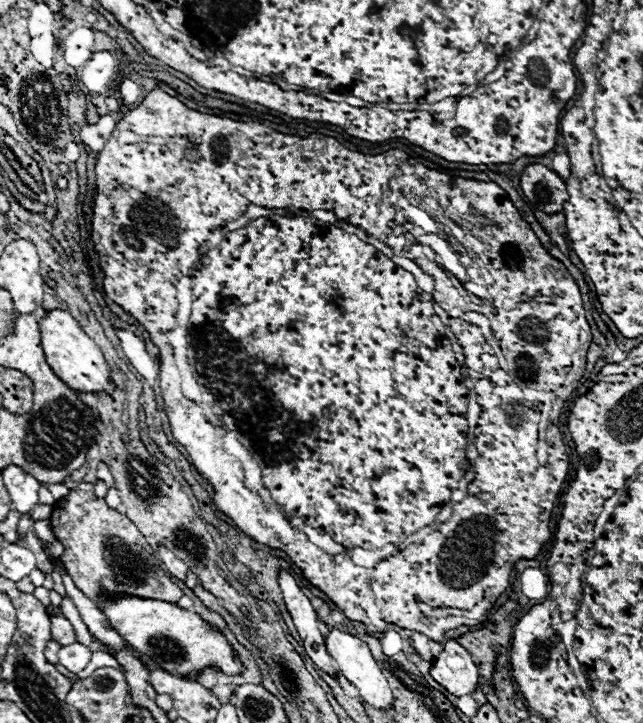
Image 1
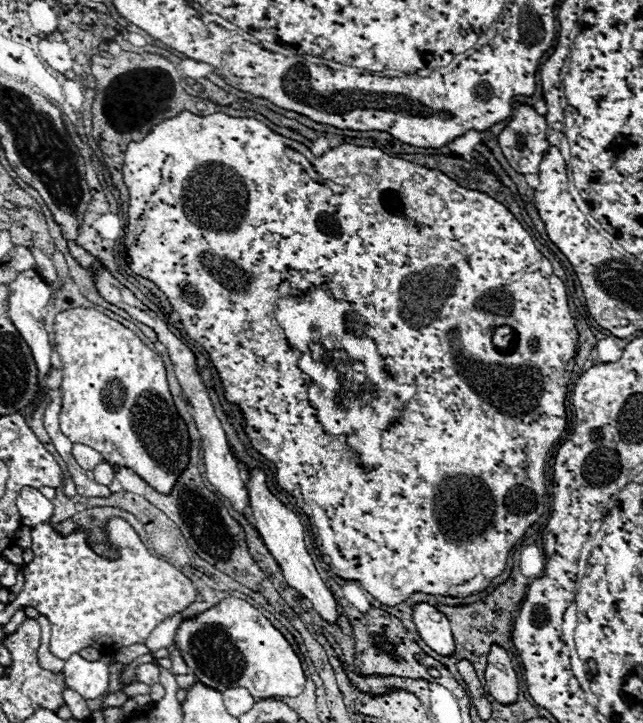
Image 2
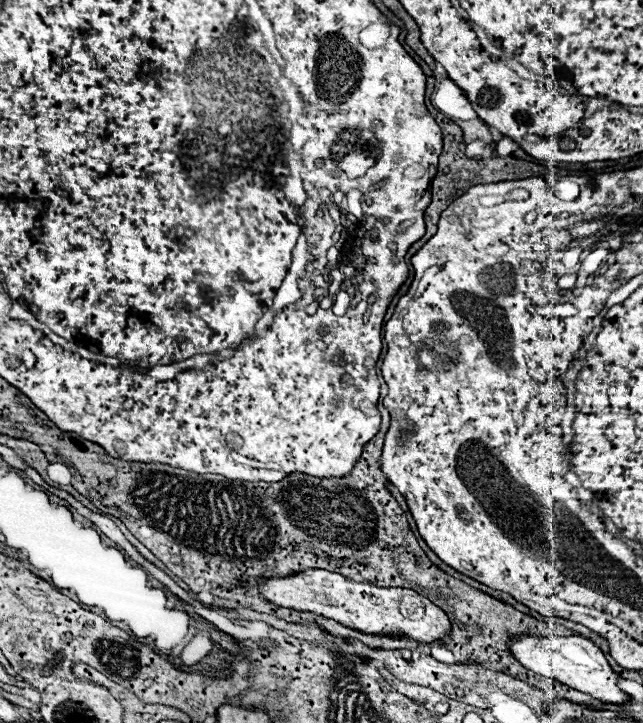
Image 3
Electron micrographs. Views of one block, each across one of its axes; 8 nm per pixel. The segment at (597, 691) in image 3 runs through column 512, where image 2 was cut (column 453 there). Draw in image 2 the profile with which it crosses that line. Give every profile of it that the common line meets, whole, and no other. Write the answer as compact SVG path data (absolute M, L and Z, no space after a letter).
M430 604L414 606L414 624L420 638L440 656L452 656L456 646L450 632L448 618Z

